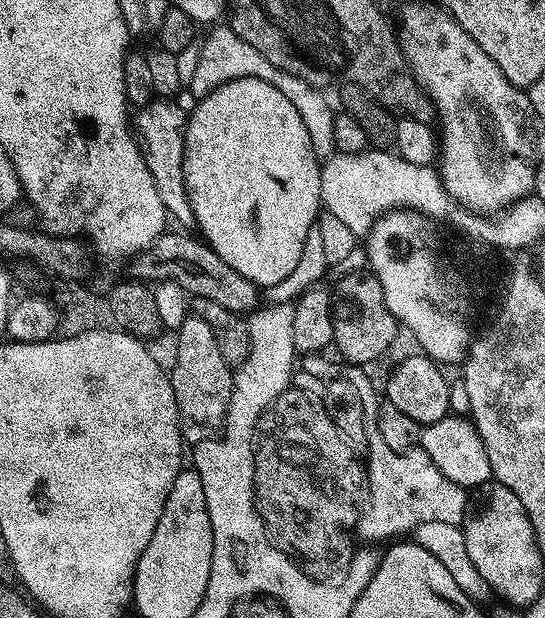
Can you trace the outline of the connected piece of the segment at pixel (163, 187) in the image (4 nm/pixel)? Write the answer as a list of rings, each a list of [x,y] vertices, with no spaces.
[[[163,97],[137,110],[134,115],[134,134],[140,144],[140,152],[144,154],[146,169],[150,169],[150,177],[154,177],[154,186],[158,188],[158,198],[162,200],[167,218],[181,223],[184,226],[181,228],[192,229],[196,227],[196,218],[184,180],[185,126],[186,112],[175,101],[168,100],[167,103]]]

